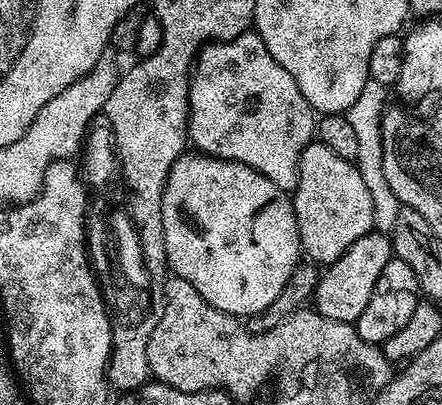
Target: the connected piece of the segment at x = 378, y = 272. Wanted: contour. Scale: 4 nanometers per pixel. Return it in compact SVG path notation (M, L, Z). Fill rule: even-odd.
M370 232L355 244L339 260L328 263L320 271L317 279L317 290L311 299L312 305L323 316L331 320L343 320L356 323L357 317L367 308L367 300L371 300L371 292L375 288L375 280L383 276L383 268L395 257L390 235Z

